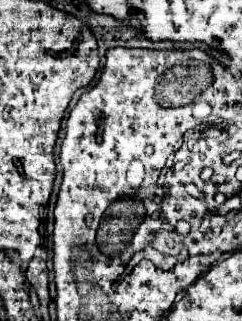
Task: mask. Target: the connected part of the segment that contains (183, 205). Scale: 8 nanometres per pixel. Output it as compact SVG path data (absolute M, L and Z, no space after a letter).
M171 187L170 198L165 201L165 208L163 209L164 216L171 219L171 215L189 215L192 219L200 219L199 217L205 215L205 208L201 209L199 206L205 206L200 199L189 195L184 187Z

